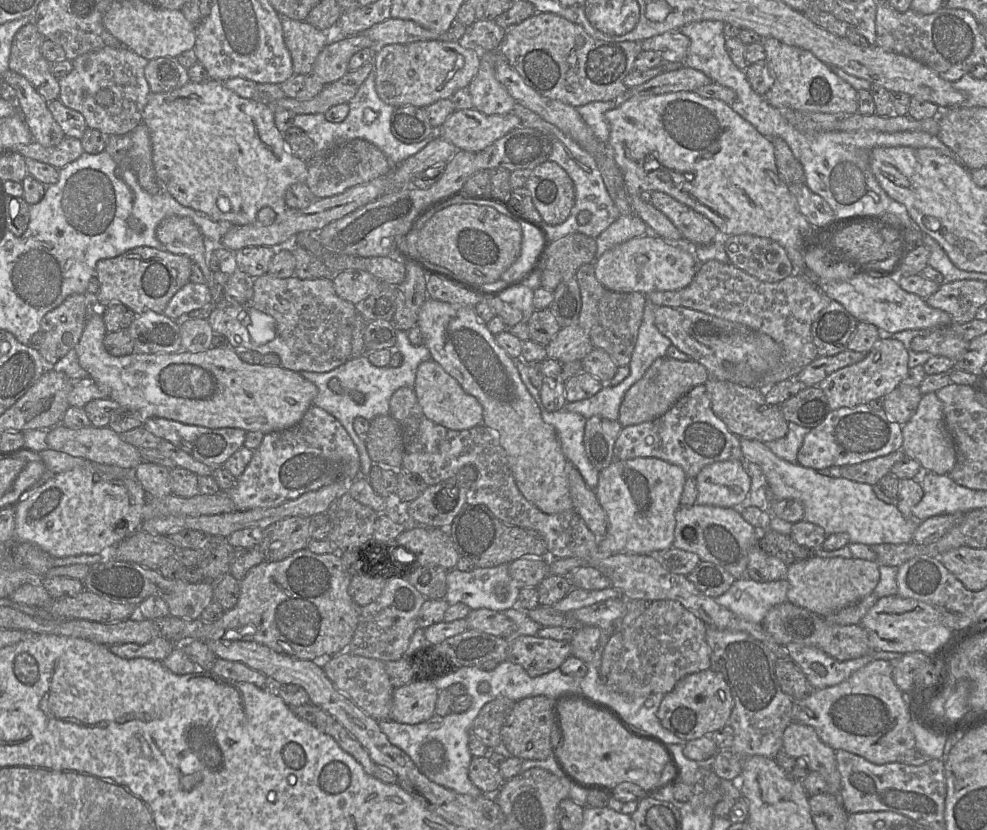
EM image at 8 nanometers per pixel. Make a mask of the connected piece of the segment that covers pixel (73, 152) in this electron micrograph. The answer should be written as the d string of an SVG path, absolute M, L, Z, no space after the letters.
M65 137L57 145L45 147L36 141L23 146L17 146L16 152L24 158L31 158L61 169L78 159L85 151L81 139Z

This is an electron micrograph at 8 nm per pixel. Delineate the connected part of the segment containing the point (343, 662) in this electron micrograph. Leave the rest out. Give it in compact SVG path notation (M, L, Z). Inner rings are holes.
M345 651L322 660L321 667L334 686L365 713L377 721L391 720L394 687L386 673L385 662Z

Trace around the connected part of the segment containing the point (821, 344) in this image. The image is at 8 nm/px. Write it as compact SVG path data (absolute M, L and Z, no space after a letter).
M832 300L811 325L812 342L818 356L834 356L846 350L857 324L856 318Z

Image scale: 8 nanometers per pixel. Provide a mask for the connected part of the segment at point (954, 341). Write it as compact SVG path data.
M951 325L934 328L927 336L913 338L911 348L915 352L929 352L933 356L944 356L956 362L966 353L969 343L959 337Z

